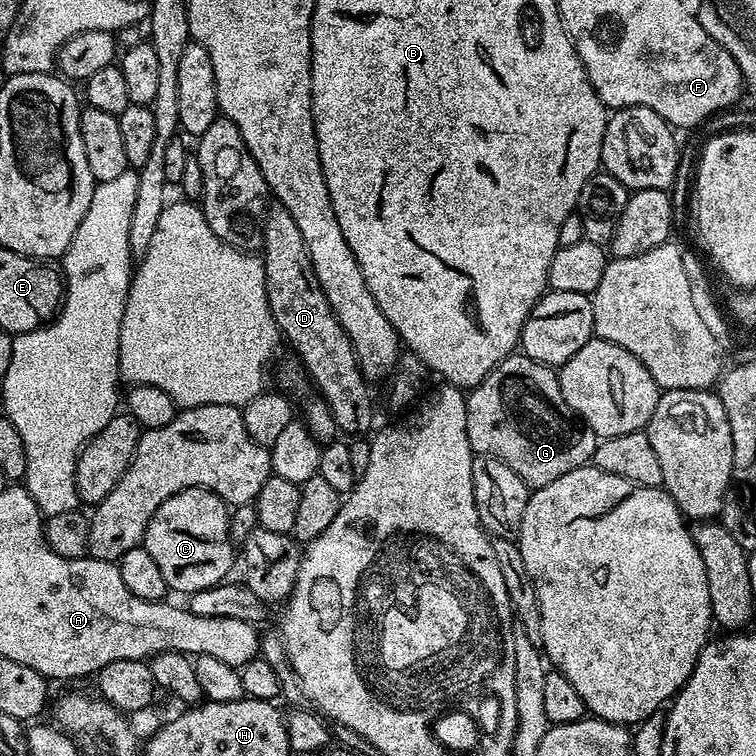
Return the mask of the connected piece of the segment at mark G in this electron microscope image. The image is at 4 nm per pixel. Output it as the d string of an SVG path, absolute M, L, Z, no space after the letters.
M523 354L507 356L486 374L480 385L467 393L466 399L466 434L473 453L506 462L529 489L546 486L554 482L554 478L562 478L562 474L570 474L570 470L578 470L591 461L598 438L568 411L560 393L559 375L547 364L540 364Z

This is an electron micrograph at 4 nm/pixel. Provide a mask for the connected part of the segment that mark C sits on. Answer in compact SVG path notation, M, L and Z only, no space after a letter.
M187 488L162 502L154 510L144 535L143 547L158 562L169 591L189 596L196 591L223 583L234 562L234 550L228 541L229 505L221 496L204 488Z

